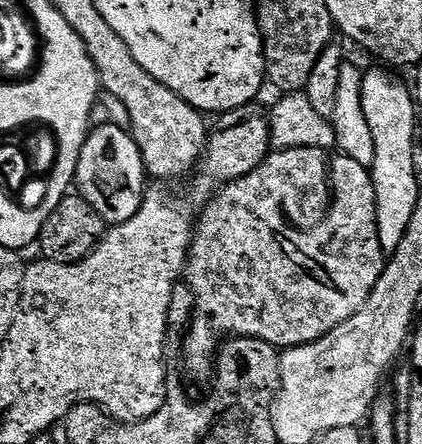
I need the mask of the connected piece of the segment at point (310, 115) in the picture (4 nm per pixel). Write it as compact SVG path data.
M345 63L342 70L339 71L338 99L335 102L335 111L331 120L319 115L311 107L311 102L303 91L283 95L281 89L266 78L260 84L256 104L262 107L270 107L269 105L274 104L273 110L270 108L267 113L270 146L274 150L294 149L295 147L333 149L336 146L340 152L345 153L351 159L355 159L355 163L366 167L372 166L373 140L371 139L371 127L367 127L367 119L363 115L361 74L362 70L356 69L351 63Z

